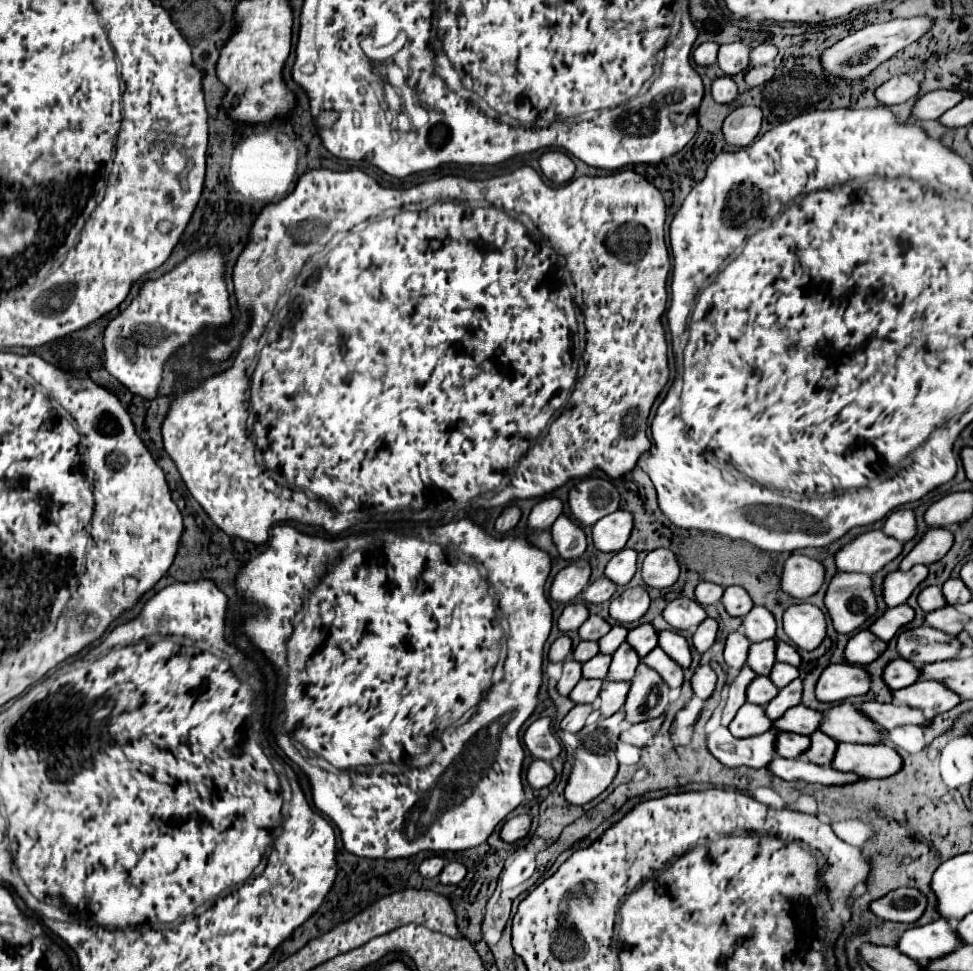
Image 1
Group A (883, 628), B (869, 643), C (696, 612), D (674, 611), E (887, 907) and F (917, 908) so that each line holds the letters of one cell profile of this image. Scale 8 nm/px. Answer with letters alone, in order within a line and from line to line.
A
B
C D
E F

